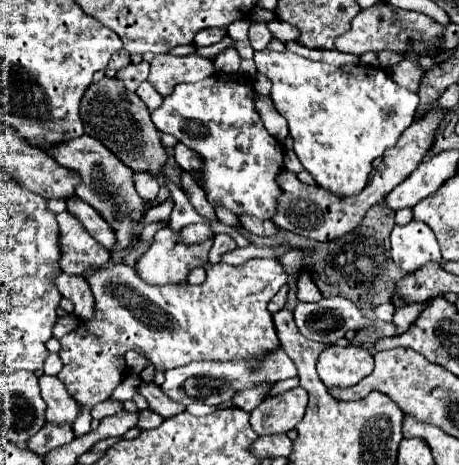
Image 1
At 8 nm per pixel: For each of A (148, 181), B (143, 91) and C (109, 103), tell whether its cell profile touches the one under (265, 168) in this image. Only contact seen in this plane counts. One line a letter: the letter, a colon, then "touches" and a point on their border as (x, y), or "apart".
A: apart
B: touches (158, 107)
C: touches (153, 122)

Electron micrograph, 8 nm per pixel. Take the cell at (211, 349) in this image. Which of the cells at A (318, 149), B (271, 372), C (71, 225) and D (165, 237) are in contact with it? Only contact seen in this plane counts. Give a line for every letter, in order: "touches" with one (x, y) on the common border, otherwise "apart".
A: apart
B: touches (224, 361)
C: touches (97, 271)
D: touches (153, 284)

